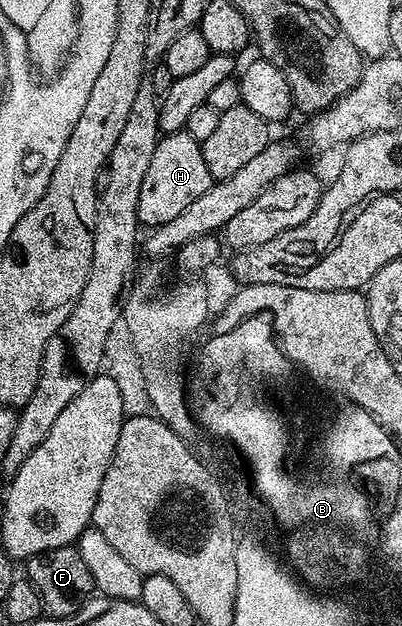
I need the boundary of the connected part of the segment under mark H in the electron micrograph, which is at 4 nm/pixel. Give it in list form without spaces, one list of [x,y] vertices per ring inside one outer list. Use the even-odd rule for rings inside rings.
[[[184,131],[162,136],[139,191],[136,208],[138,222],[148,227],[164,225],[166,221],[175,219],[175,215],[182,213],[195,199],[199,199],[199,195],[206,193],[210,184],[207,163],[201,154],[201,142]]]

